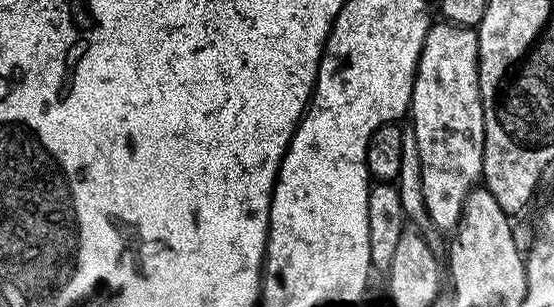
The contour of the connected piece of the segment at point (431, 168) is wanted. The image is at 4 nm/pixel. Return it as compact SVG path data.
M446 21L432 22L421 49L419 68L415 70L415 91L411 94L411 110L409 112L410 126L414 128L417 147L420 150L421 169L423 170L424 201L427 206L430 226L439 233L454 232L459 223L461 209L465 205L465 197L475 190L483 179L483 146L485 145L485 129L483 128L483 98L479 88L479 33L475 27L465 27L462 23L448 23Z

